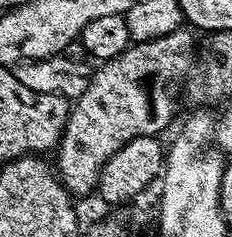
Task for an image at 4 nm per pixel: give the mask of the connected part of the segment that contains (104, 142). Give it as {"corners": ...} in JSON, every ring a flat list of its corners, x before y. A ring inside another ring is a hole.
{"corners":[[182,26,178,32,167,34,167,38,155,38,151,42,142,44,133,42,123,54,113,60,106,60,101,68,92,73,87,90,72,105,69,121,64,134,55,149,55,171,61,180,62,186,69,192,70,197,94,195,97,192,97,183,101,177,103,166,115,150,123,150,127,142,140,136,157,136,173,120,173,100,167,93,182,80,190,75,195,64,193,52,194,33,188,27],[145,80,161,80,161,88,157,84,148,84]]}

